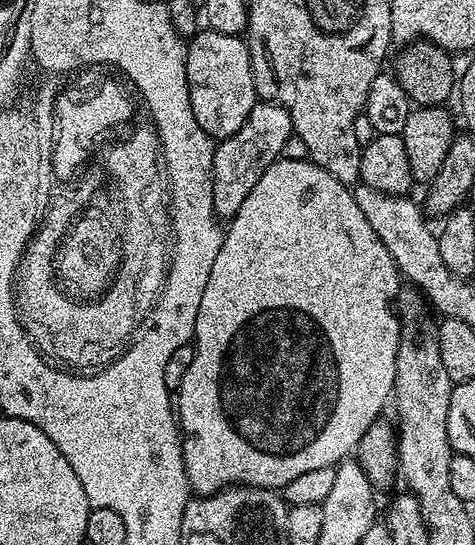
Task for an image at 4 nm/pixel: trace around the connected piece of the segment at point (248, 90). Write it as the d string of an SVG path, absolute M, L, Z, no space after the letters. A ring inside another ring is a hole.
M209 28L199 29L186 48L186 79L192 112L211 139L232 136L248 120L256 101L254 73L250 67L250 47L237 34Z

